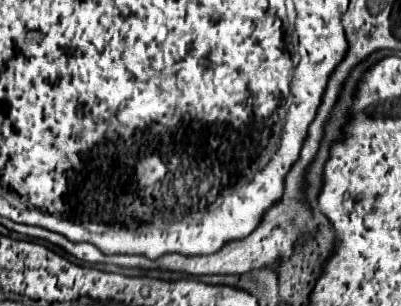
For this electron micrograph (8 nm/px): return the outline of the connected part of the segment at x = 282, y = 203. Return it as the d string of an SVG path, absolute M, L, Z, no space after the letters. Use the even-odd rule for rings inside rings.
M348 40L348 56L344 56L344 60L334 68L334 72L332 72L332 76L328 80L326 92L322 96L320 108L316 112L316 118L312 120L312 124L308 128L308 136L304 140L300 156L292 164L288 176L284 178L284 194L282 194L282 198L278 202L274 202L274 208L268 208L268 212L262 216L258 228L252 234L248 234L246 238L226 242L218 252L204 254L204 256L202 254L198 254L198 256L184 256L184 254L176 254L174 252L174 254L164 254L158 260L150 260L146 256L132 256L132 254L104 254L96 246L92 246L88 242L72 242L66 236L50 232L50 230L44 230L40 226L16 224L16 232L32 236L32 238L44 238L44 240L48 240L52 244L58 244L60 248L64 248L66 252L70 252L72 256L76 256L80 260L102 262L102 264L118 264L118 266L128 266L128 268L166 268L166 270L182 270L182 272L188 272L188 274L244 274L244 272L254 270L254 268L274 266L284 252L292 250L294 242L298 242L302 236L308 236L308 234L312 234L316 230L316 224L312 222L308 206L300 204L300 198L302 198L302 174L304 174L304 170L308 168L310 160L314 158L314 154L318 150L318 142L322 138L322 126L324 126L324 122L326 122L326 118L330 114L330 108L334 106L334 102L336 102L338 94L340 94L340 86L342 86L346 74L350 72L352 66L356 66L356 62L364 60L364 56L368 56L372 52L372 48L384 48L384 44L380 44L380 40ZM364 48L368 48L368 52L364 52Z

